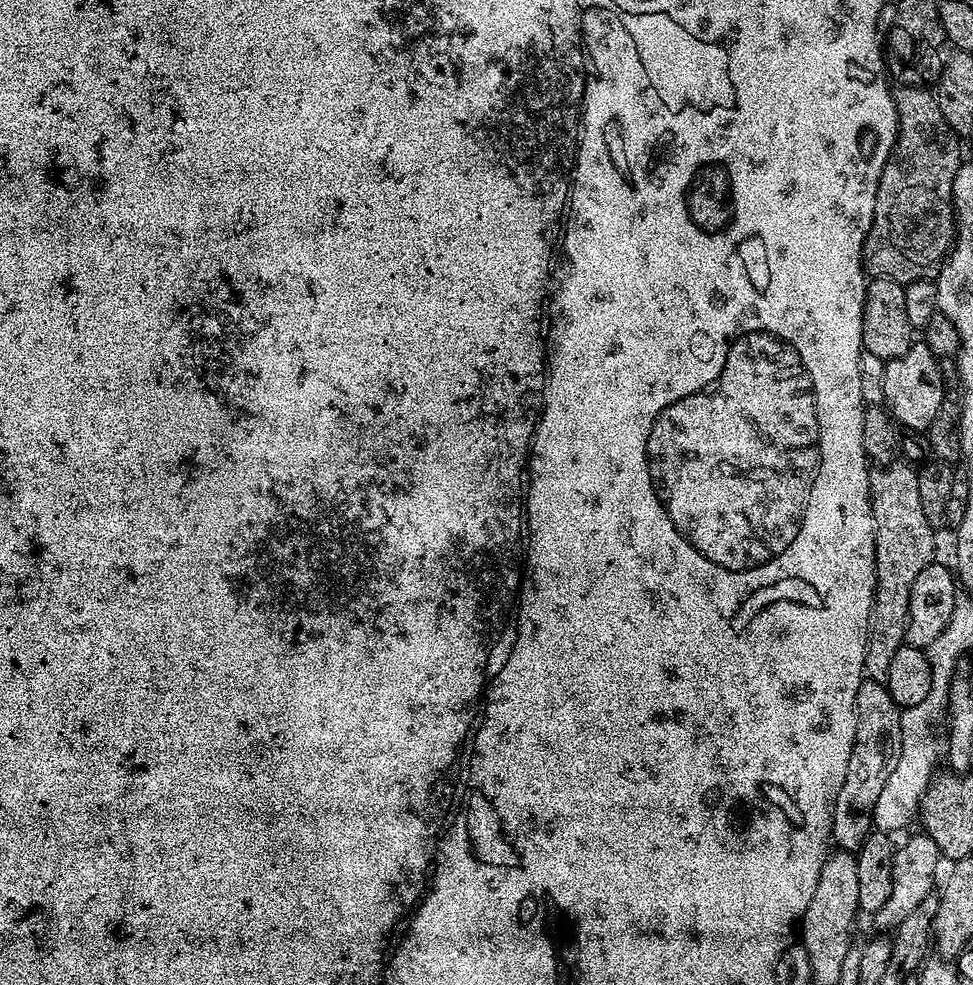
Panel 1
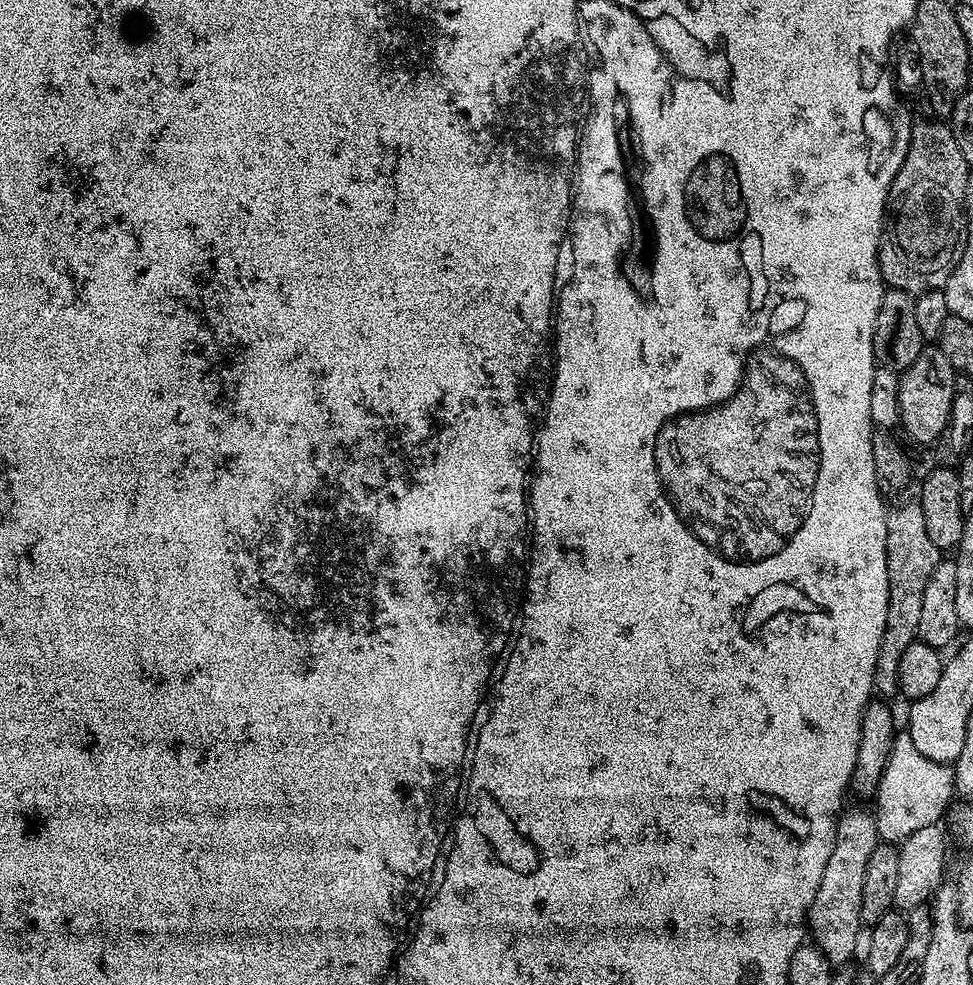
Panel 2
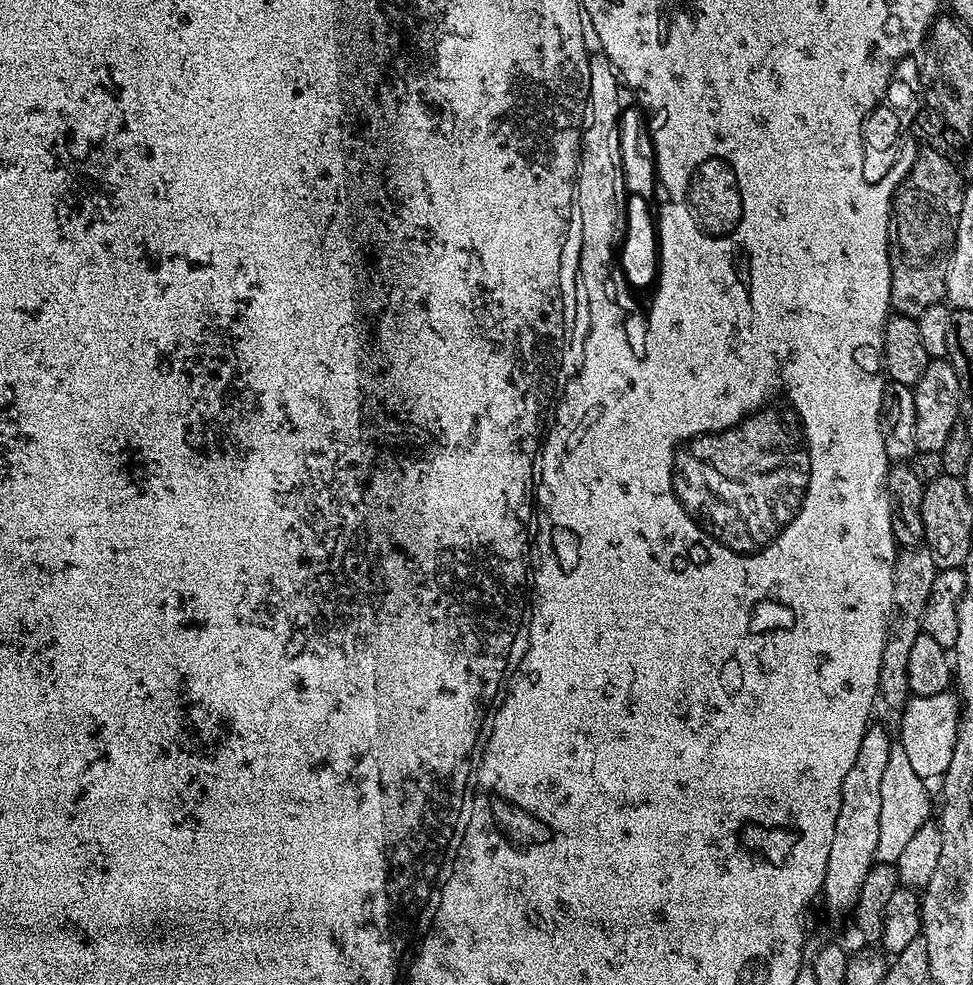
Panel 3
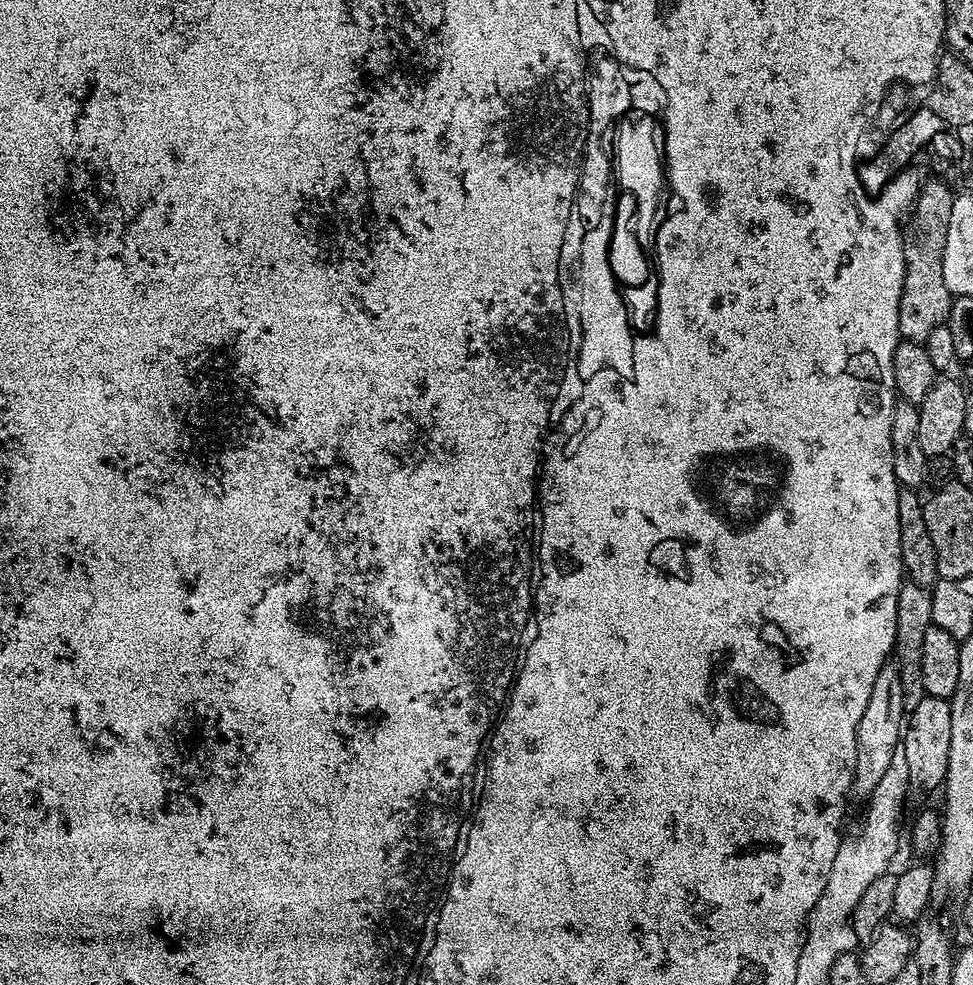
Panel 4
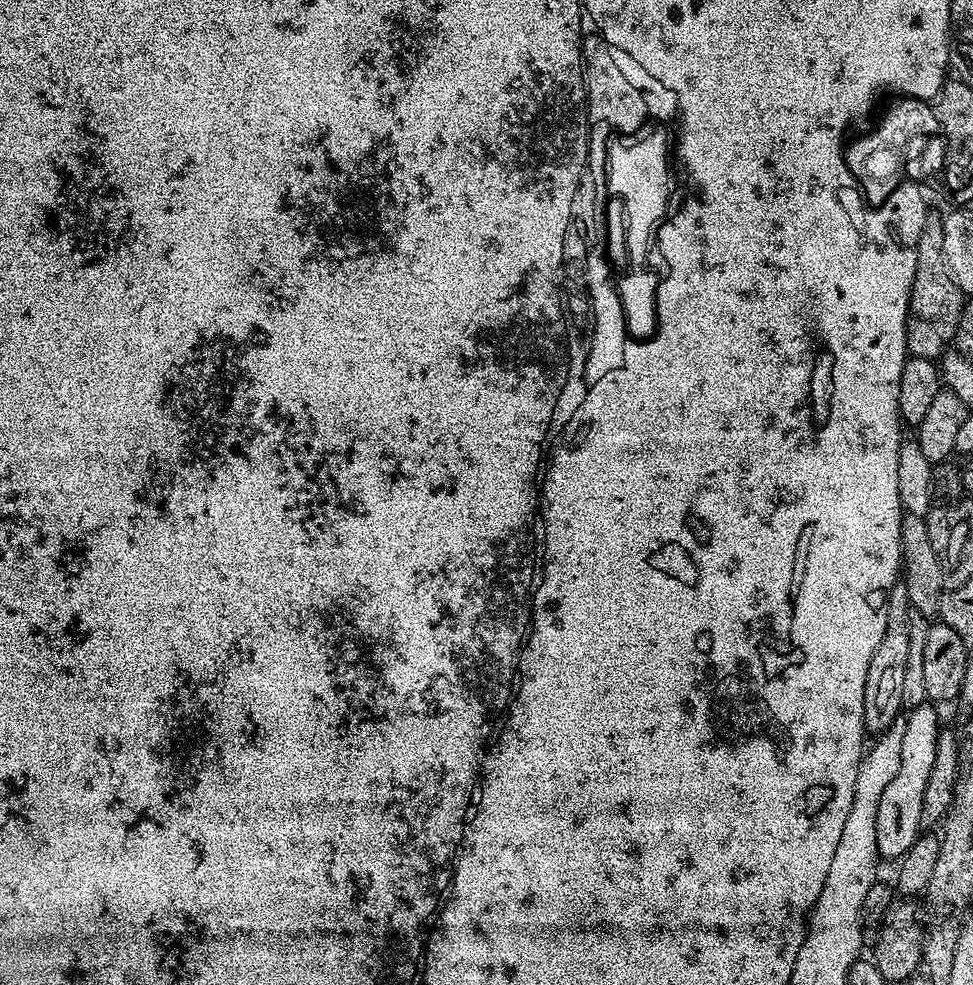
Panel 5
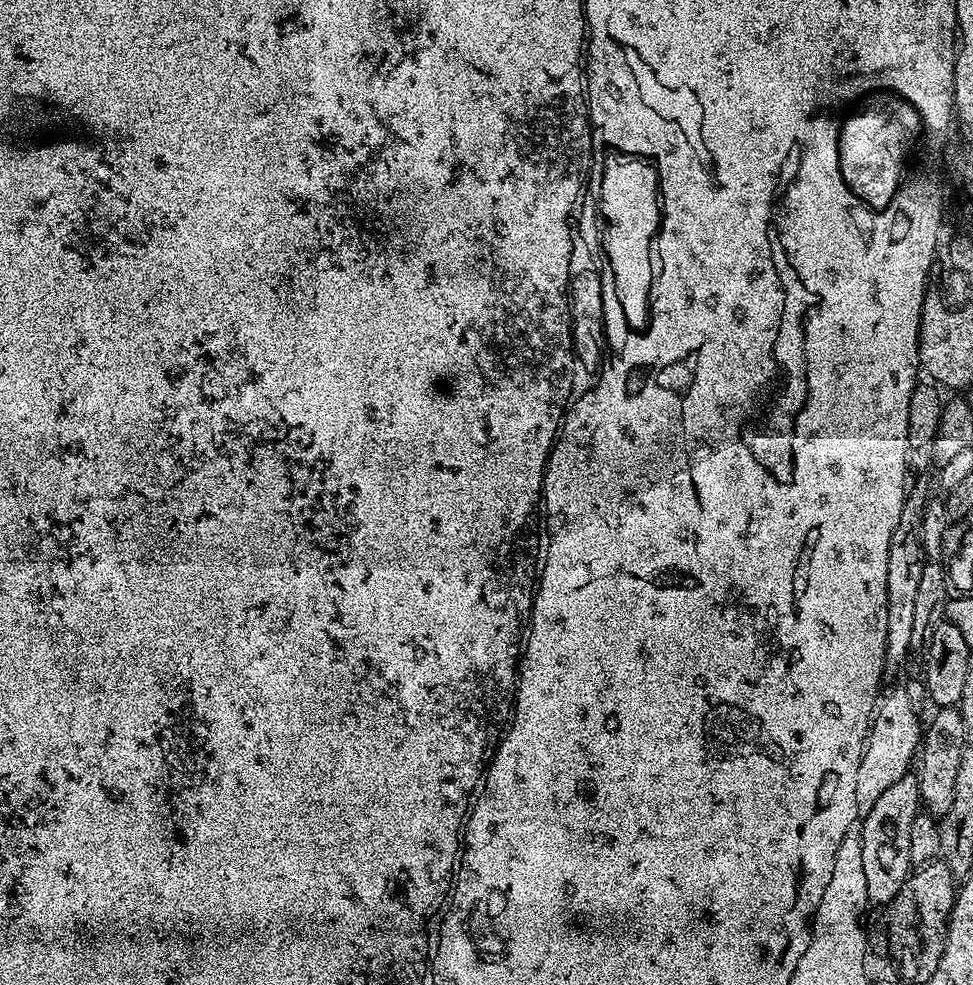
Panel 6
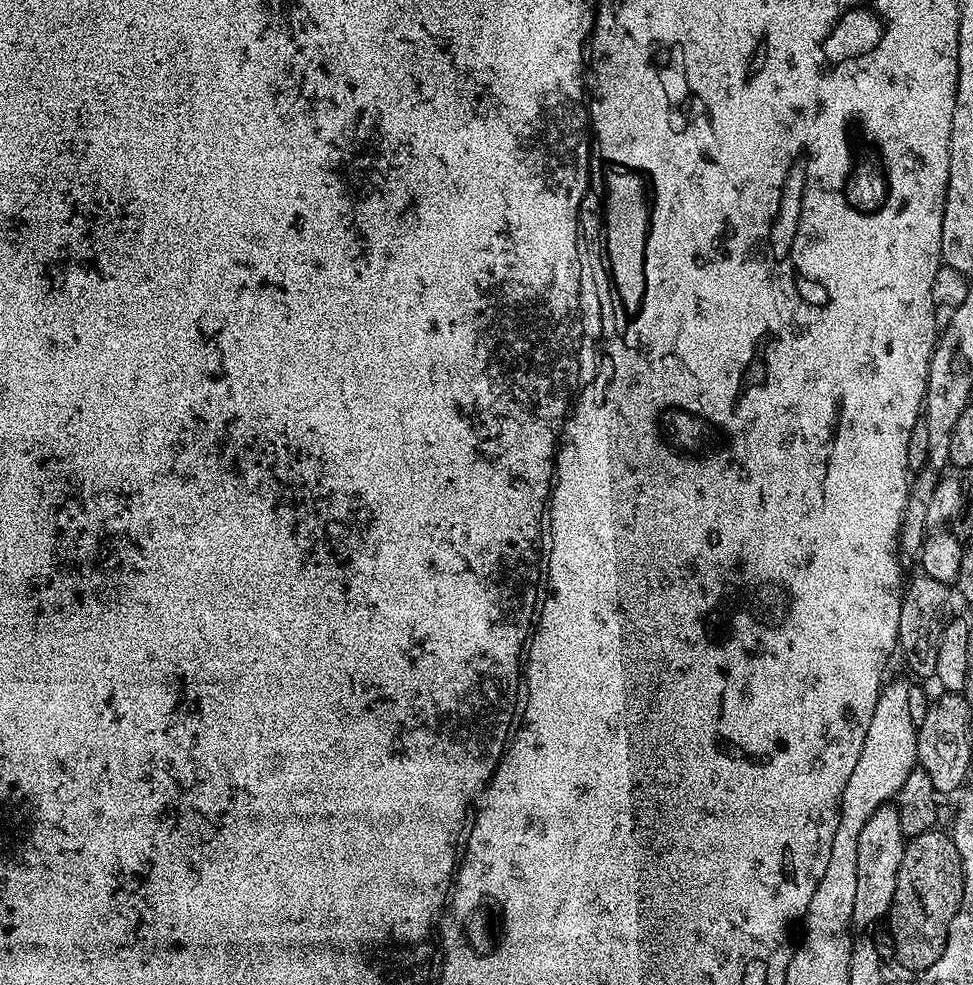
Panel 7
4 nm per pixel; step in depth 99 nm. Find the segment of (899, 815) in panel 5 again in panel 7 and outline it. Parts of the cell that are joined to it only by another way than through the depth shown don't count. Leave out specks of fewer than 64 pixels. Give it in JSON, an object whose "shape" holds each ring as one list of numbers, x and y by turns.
{"shape":[[889,802,874,810,862,826,858,834,858,890,852,911,853,929,871,929,887,917,894,898,894,886,898,886,898,870,902,866,905,843,895,803]]}

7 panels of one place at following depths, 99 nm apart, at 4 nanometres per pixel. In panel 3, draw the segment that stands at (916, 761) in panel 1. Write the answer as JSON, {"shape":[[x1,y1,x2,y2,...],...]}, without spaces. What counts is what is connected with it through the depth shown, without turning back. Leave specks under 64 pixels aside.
{"shape":[[894,746,890,750,890,762,886,762,886,770,882,773,882,814,878,818,878,848,876,850,876,859,879,863,895,864,903,848,909,844,910,838,914,838,914,834,918,834,918,830,922,830,922,826,929,823,931,816,928,815,931,812,933,815,934,804,932,808,932,800,928,797,928,788,924,784,927,784,925,777,914,774,906,758,906,750]]}

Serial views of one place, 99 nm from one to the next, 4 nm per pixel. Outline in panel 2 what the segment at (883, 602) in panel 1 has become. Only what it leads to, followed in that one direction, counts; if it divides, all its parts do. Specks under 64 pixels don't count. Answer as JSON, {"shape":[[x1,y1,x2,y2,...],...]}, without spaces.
{"shape":[[912,498,905,504,888,512,886,522,886,558,888,559,888,609,886,610,886,630,878,650,876,662,877,693,884,696,896,696,898,692,898,661,906,651,906,646,917,643,918,618,922,618,922,594,930,574,939,566,942,549,930,542,926,534,926,518,922,518,922,506,919,499]]}

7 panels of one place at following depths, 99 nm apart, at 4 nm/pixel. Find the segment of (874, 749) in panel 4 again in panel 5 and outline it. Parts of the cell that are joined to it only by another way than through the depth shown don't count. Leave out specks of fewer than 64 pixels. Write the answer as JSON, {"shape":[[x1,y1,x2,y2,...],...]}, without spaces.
{"shape":[[898,582,888,593,888,621,886,634,870,658,870,670,866,670,866,690,864,691,864,727,869,733,879,734,892,724,897,723,899,712,902,712,902,678,906,675,906,658,910,658,910,630,908,617,910,605,908,590,903,582]]}

